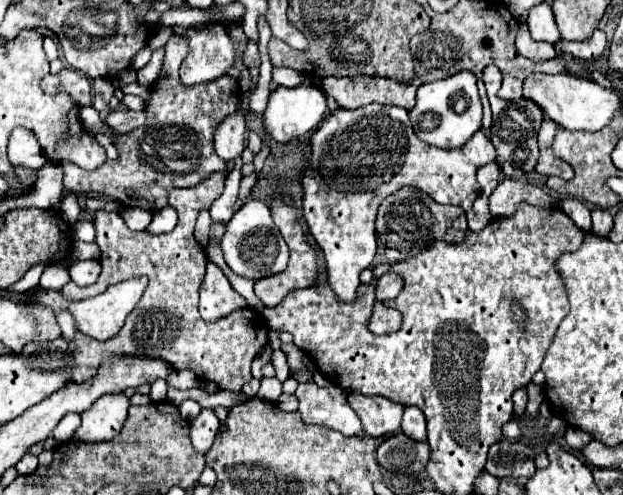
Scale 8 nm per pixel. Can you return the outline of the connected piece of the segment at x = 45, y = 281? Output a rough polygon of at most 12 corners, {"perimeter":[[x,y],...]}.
{"perimeter":[[48,266],[40,278],[46,290],[62,290],[70,274],[62,266]]}

